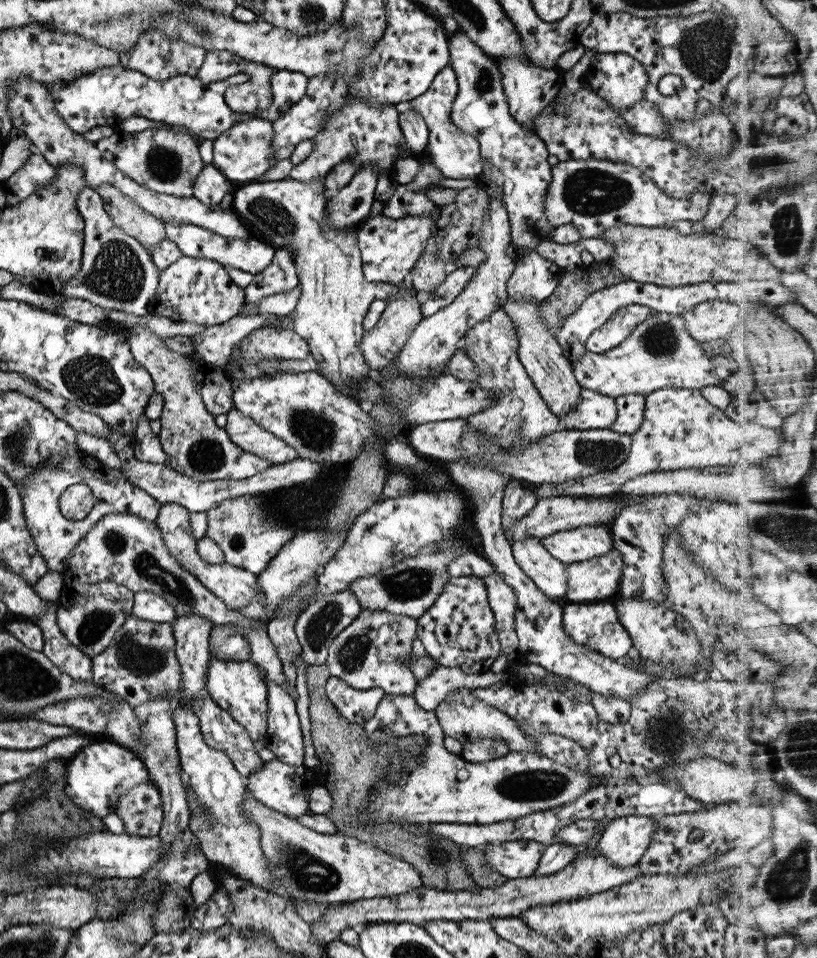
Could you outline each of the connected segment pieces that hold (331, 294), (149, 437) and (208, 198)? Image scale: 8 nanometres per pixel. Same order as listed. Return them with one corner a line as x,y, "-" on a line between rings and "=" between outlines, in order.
288,176
277,181
258,181
240,184
233,192
230,201
232,209
240,221
249,230
251,238
272,247
287,247
294,254
294,266
300,283
300,296
289,319
287,329
305,340
309,356
314,360
315,370
336,387
343,396
357,399
354,390
349,387
370,376
373,370
365,364
359,343
363,335
362,321
373,300
385,302
395,298
399,288
393,285
372,285
363,277
363,264
356,243
355,225
334,228
326,224
324,206
324,181
315,178
312,182
298,182
=
141,418
136,422
132,458
139,462
150,462
151,464
167,464
170,459
161,450
158,437
151,433
149,421
146,418
=
205,164
193,181
192,196
209,206
218,204
227,194
229,183
214,166

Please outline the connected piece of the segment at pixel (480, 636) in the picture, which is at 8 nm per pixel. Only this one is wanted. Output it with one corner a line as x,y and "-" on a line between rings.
457,575
449,577
438,597
421,616
415,619
416,638
424,651
438,664
456,668
465,674
487,673
499,656
499,643
494,633
494,614
487,604
486,586
479,577

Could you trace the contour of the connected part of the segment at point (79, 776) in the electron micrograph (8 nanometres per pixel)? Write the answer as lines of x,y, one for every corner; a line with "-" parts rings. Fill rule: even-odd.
93,738
71,758
64,761
64,794
72,802
97,818
115,812
118,796
127,794
129,788
149,783
143,762
130,751
109,740

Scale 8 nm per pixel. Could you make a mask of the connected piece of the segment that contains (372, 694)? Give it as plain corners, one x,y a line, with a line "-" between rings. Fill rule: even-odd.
331,675
324,684
324,693
328,702
347,722
360,725
373,716
379,701
385,695
377,687
355,690
340,678

